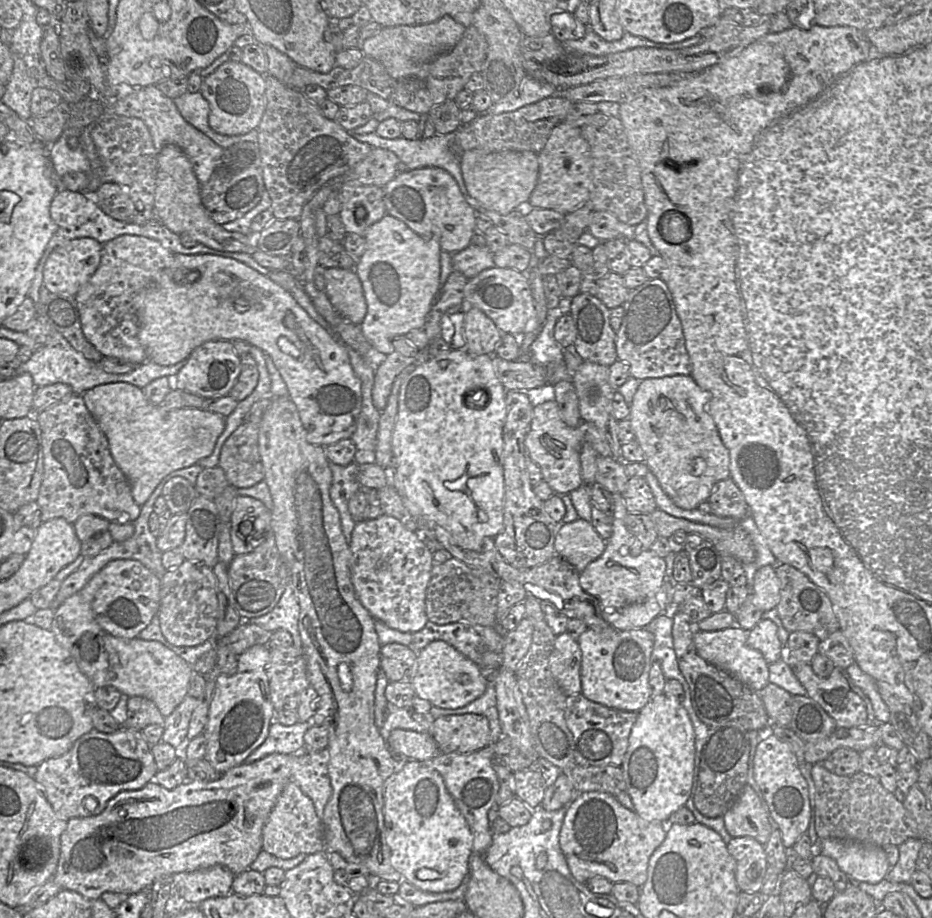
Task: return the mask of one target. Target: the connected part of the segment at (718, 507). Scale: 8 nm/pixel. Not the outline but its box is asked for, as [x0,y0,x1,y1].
[707,477,750,520]

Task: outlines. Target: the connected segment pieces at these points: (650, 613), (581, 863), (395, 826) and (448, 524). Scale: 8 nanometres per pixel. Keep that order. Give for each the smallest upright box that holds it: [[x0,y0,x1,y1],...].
[[579,493,666,630],[559,791,667,887],[384,759,473,893],[392,350,507,551]]

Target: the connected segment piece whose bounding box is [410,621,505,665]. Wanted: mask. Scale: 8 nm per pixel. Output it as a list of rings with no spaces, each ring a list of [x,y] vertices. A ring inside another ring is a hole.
[[[427,621],[421,630],[412,633],[410,647],[418,652],[434,640],[443,640],[480,665],[480,657],[485,650],[501,654],[505,632],[499,632],[499,629],[498,623],[482,626],[459,621],[438,625]]]

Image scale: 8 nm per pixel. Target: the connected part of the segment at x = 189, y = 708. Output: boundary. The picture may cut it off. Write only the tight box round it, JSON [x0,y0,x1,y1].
[162,695,199,749]

